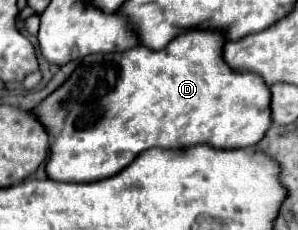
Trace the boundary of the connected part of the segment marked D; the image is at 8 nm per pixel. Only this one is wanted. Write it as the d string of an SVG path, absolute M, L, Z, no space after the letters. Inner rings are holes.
M190 29L182 35L178 35L174 41L168 43L166 49L162 51L152 51L144 45L138 45L136 49L130 49L128 53L106 53L106 55L92 55L92 57L84 57L82 63L76 67L76 71L70 75L70 79L58 87L50 97L46 97L42 101L42 105L36 109L38 119L46 125L46 129L50 131L52 137L52 145L50 145L50 161L46 165L46 173L50 179L56 181L72 181L72 183L90 183L90 181L100 181L106 177L112 177L116 173L120 173L124 167L128 167L138 153L150 149L150 147L162 147L162 149L176 149L176 147L188 147L194 143L210 143L218 149L236 149L236 147L254 147L270 129L272 125L272 115L270 115L270 87L264 83L264 79L252 71L236 71L232 69L224 57L222 57L222 49L224 49L226 37L224 33L216 31L216 29Z

